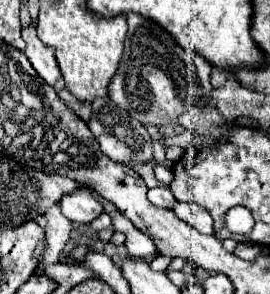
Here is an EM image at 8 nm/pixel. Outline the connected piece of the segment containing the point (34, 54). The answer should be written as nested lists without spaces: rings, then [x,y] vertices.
[[[31,24],[21,30],[21,36],[23,36],[25,44],[27,44],[25,54],[27,54],[29,62],[33,64],[33,68],[37,70],[37,74],[45,82],[49,82],[53,86],[55,80],[61,76],[61,70],[59,70],[59,64],[57,64],[57,58],[55,58],[51,46],[47,46],[47,44],[43,44],[39,40],[35,26],[31,26]]]

